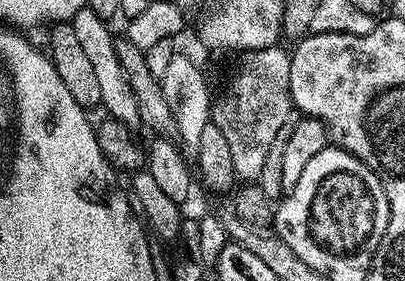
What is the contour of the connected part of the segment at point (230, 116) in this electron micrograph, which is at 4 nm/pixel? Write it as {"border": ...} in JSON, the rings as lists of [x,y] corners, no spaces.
{"border":[[[280,46],[263,48],[257,52],[245,52],[239,57],[240,65],[236,68],[236,73],[228,80],[228,85],[221,90],[212,102],[211,123],[222,130],[222,135],[230,146],[230,162],[234,162],[234,170],[237,177],[244,182],[259,181],[262,168],[268,158],[268,152],[276,144],[276,136],[281,135],[284,124],[289,123],[290,115],[294,112],[291,94],[288,92],[290,86],[290,66],[291,55],[285,53]]]}

